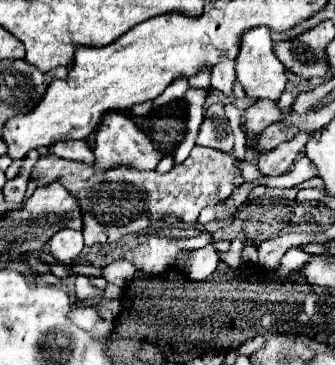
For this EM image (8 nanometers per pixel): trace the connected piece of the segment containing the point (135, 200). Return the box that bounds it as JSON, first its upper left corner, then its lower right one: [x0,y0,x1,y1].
[30,145,236,245]

